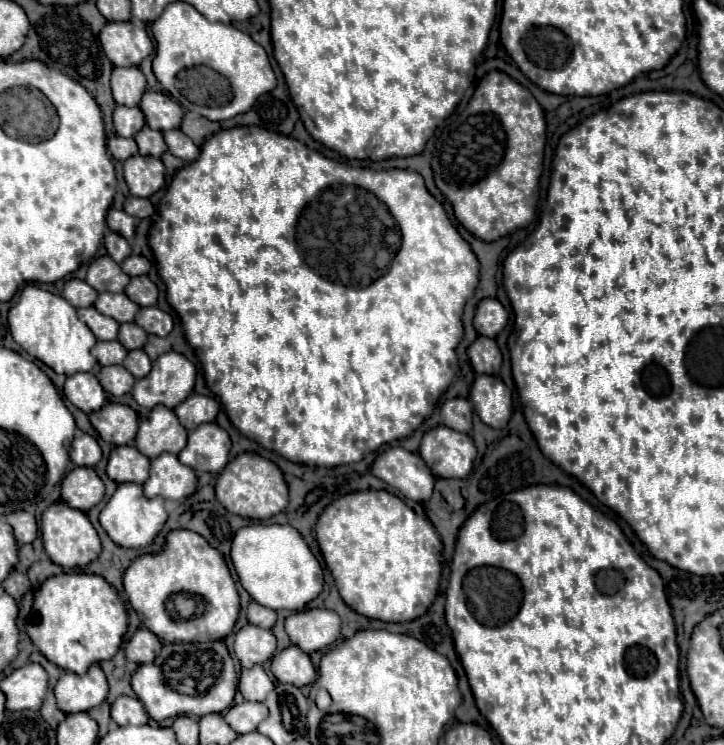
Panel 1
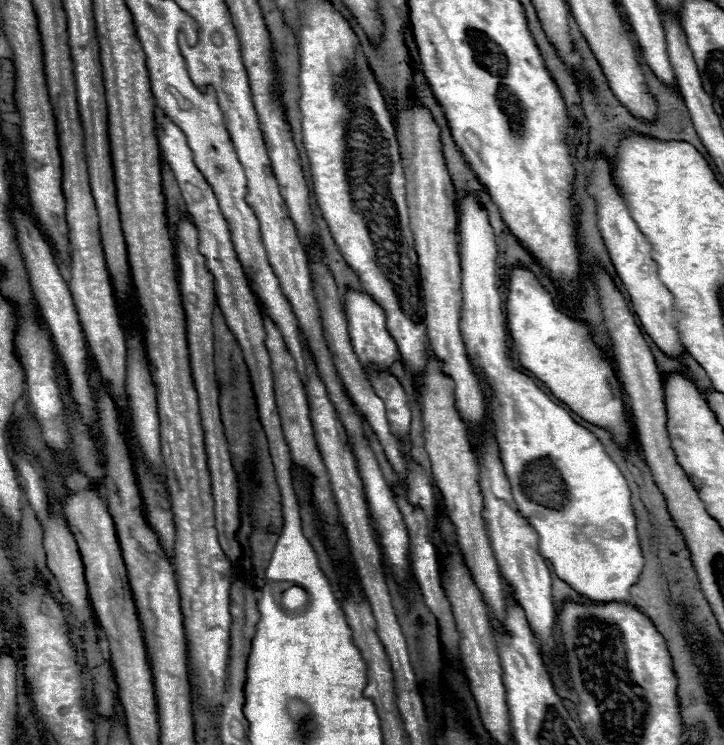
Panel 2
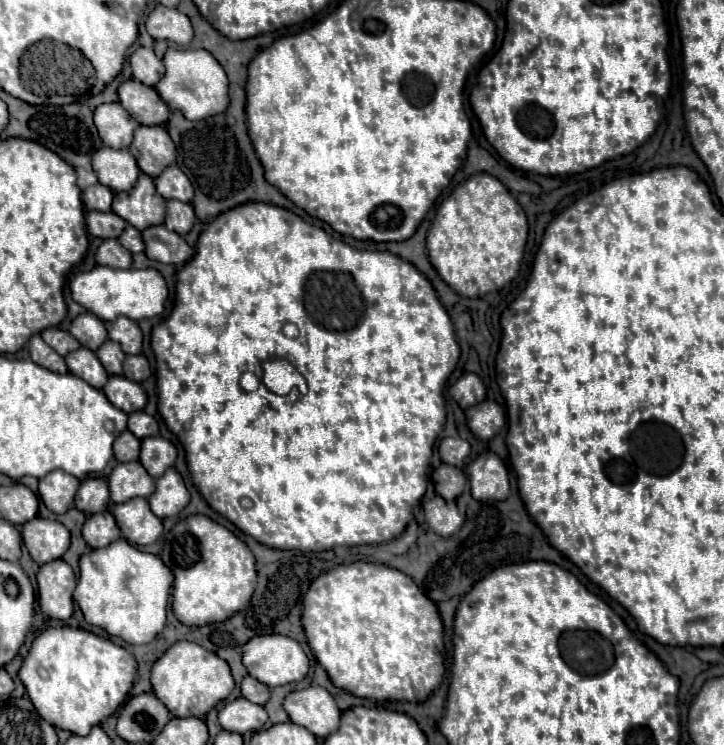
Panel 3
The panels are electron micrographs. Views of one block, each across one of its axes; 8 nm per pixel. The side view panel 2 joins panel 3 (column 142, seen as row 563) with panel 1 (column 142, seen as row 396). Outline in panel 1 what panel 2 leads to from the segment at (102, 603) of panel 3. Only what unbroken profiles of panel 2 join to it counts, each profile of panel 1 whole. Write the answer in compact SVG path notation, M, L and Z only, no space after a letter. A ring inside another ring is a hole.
M118 484L114 496L106 502L106 506L100 512L100 526L106 530L110 540L116 546L122 548L146 548L154 542L158 532L164 528L168 520L168 512L164 510L164 500L162 498L152 498L148 500L142 494L140 484Z

